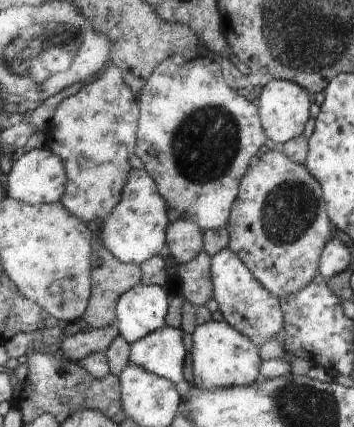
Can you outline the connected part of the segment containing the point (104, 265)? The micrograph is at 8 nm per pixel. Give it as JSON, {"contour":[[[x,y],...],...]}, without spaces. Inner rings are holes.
{"contour":[[[92,235],[92,297],[82,317],[90,328],[106,328],[116,323],[116,300],[124,293],[140,283],[140,267],[136,264],[121,262],[109,249],[99,241],[99,237]]]}

